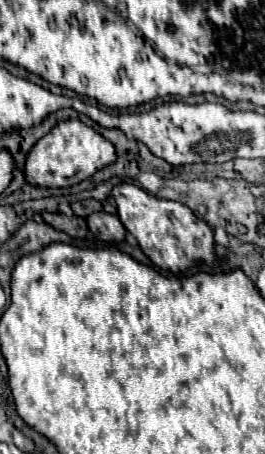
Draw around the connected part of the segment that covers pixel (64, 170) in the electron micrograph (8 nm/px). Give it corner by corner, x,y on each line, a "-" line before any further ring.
63,120
55,124
55,128
51,128
51,132
43,136
29,152
25,176
29,184
37,184
43,188
73,186
79,184
81,180
87,180
107,164
113,164
115,156
117,156
115,146
99,132
95,132
91,126
83,124
81,120

